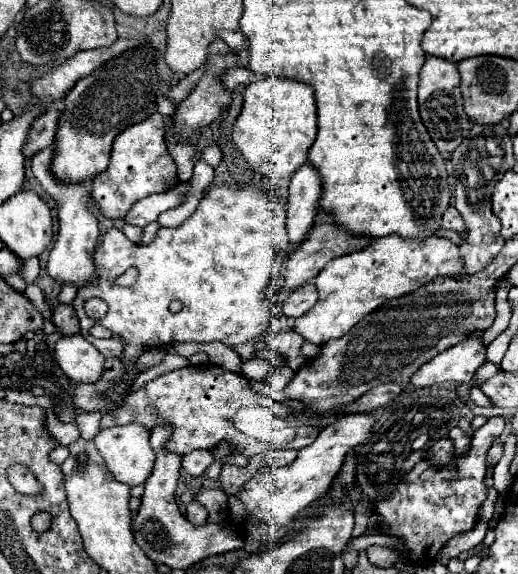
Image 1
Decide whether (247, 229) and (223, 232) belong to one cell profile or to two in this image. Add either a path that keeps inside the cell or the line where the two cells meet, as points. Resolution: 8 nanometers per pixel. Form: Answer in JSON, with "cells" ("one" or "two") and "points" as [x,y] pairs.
{"cells":"one","points":[[236,221]]}

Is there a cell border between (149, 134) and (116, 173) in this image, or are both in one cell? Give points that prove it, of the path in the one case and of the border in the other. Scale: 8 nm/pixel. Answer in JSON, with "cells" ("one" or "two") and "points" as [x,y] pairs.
{"cells":"one","points":[[122,167],[119,175]]}

